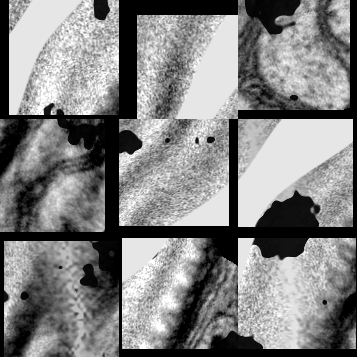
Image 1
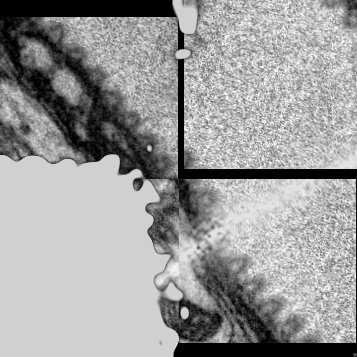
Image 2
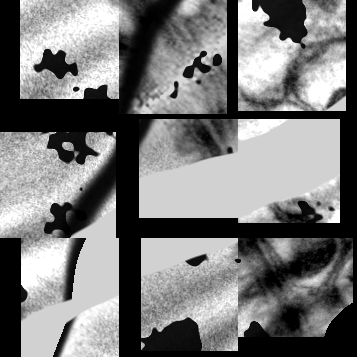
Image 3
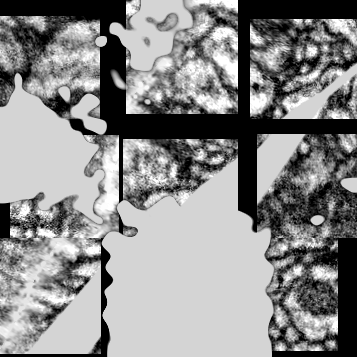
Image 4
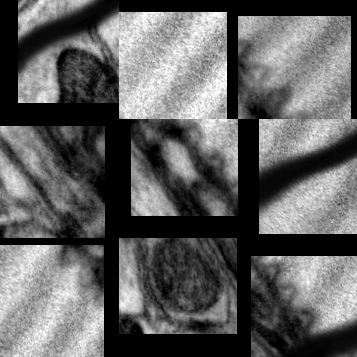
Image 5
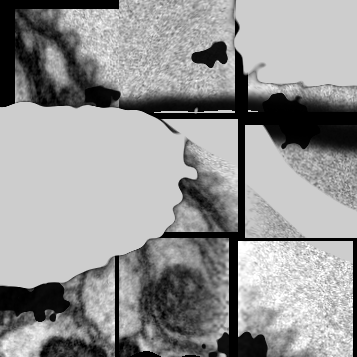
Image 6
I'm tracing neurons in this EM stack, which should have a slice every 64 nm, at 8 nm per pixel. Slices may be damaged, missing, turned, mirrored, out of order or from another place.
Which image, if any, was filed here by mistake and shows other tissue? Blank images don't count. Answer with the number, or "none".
4

